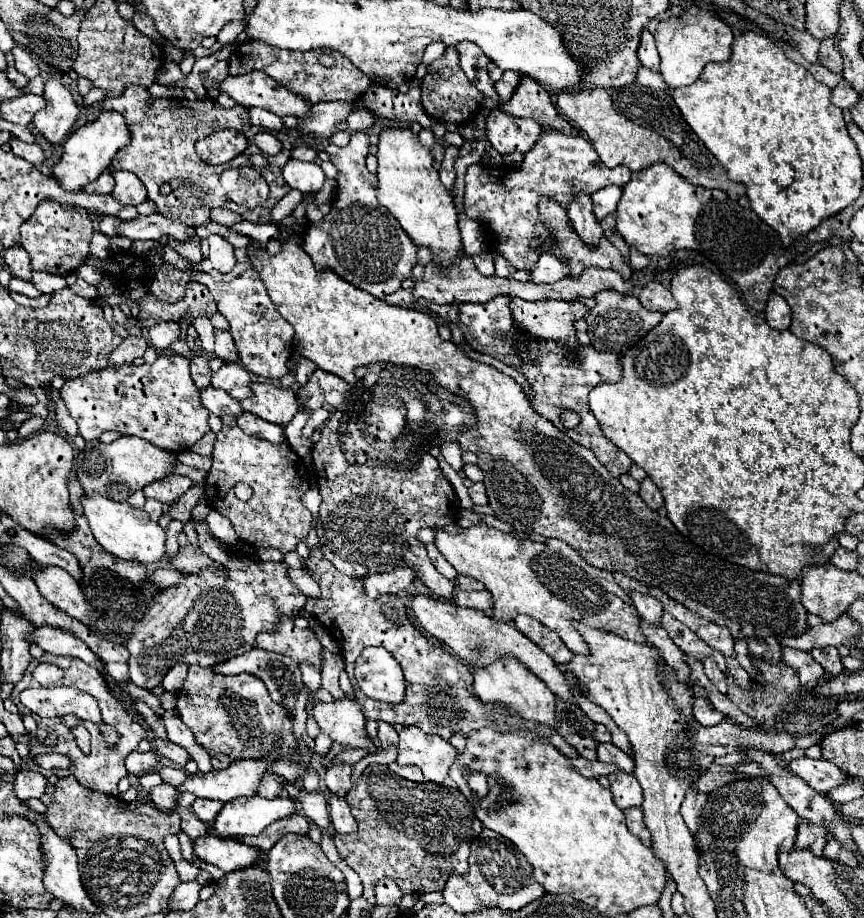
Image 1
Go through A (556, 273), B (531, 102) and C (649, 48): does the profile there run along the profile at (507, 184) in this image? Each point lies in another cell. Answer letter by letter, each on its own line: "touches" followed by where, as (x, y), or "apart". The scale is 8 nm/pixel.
A: touches (536, 262)
B: touches (568, 134)
C: apart

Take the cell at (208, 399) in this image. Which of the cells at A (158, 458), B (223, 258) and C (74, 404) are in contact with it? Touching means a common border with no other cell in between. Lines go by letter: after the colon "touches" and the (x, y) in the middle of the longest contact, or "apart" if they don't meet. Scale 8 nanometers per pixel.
A: apart
B: apart
C: touches (201, 403)

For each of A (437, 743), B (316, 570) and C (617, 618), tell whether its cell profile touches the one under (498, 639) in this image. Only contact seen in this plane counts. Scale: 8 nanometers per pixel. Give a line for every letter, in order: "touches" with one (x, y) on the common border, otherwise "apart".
A: apart
B: touches (454, 654)
C: touches (500, 622)

